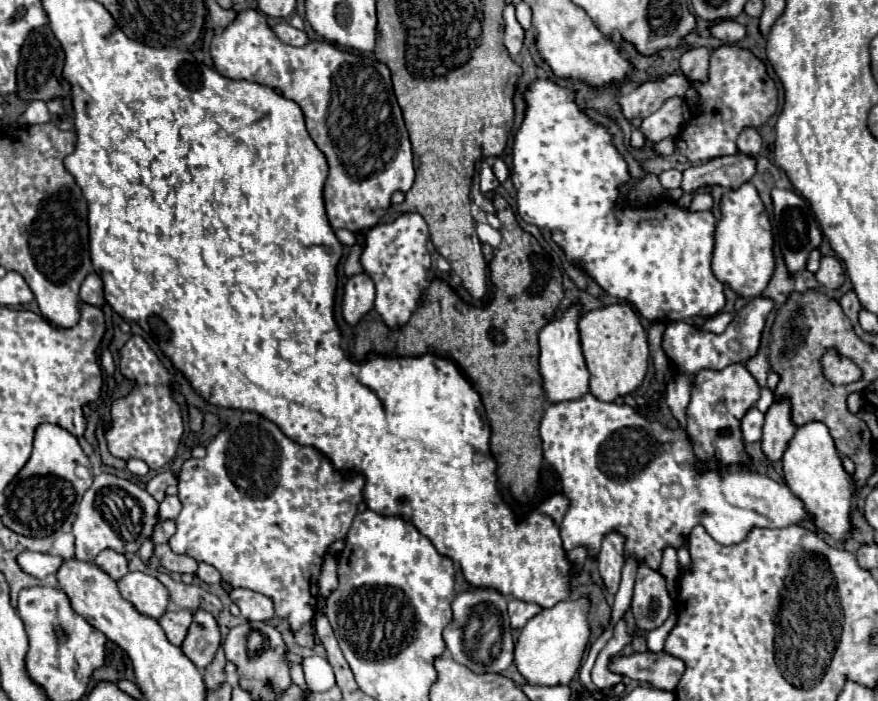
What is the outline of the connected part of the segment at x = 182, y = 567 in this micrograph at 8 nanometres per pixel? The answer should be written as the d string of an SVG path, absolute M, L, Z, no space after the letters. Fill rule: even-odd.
M157 545L155 547L155 557L161 561L161 565L167 571L175 571L175 573L195 573L197 569L197 561L193 557L187 555L177 555L169 549L169 545Z

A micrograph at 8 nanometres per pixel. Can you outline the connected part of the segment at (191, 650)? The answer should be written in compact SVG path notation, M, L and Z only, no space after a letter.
M205 609L193 611L193 621L183 641L183 653L195 663L197 669L205 669L221 645L221 633L215 617Z

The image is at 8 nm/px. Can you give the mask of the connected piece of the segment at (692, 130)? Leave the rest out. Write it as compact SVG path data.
M719 47L711 53L709 81L695 85L701 95L701 113L693 113L689 125L677 137L677 151L689 161L735 155L737 135L745 127L761 127L777 109L777 87L751 51Z

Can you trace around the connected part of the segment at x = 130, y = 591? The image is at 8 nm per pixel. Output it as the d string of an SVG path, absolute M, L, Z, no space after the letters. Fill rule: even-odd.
M129 571L117 581L119 593L135 605L143 615L159 619L169 603L167 587L153 575L141 571Z

